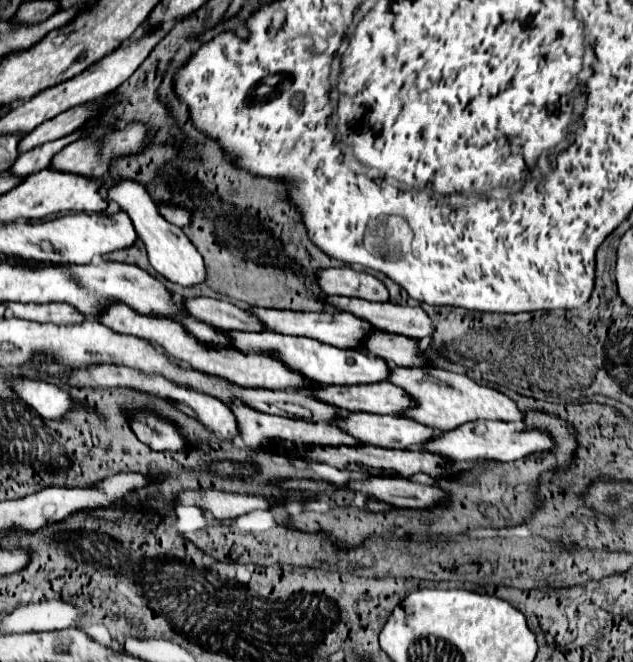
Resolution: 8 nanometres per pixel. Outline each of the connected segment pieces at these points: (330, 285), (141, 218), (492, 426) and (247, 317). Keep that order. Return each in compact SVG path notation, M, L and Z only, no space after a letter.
M327 268L319 276L321 290L327 296L349 296L367 302L389 302L387 286L369 272L345 268Z
M123 180L123 182L115 184L115 186L109 190L109 198L115 200L115 202L121 206L121 210L129 212L129 218L133 220L139 238L141 238L141 240L145 242L145 246L147 246L151 266L153 266L163 278L167 278L169 282L187 286L187 288L205 282L205 264L203 264L201 254L199 254L197 248L185 238L185 234L183 234L181 228L177 228L175 224L169 224L169 222L157 212L155 202L151 200L149 192L147 192L143 186L139 186L139 184L133 182L133 180Z
M477 420L477 422L469 422L463 424L461 428L449 430L449 432L441 432L441 436L437 436L437 440L429 440L429 444L425 444L425 450L433 452L433 454L441 454L449 460L455 462L469 462L469 460L495 460L495 462L515 462L521 458L527 458L531 454L539 454L539 452L553 452L555 450L555 440L549 432L545 430L535 430L535 428L515 428L509 422L501 422L501 420Z
M191 298L185 300L189 304L189 312L197 316L197 320L205 320L221 330L239 330L239 332L265 332L265 324L255 318L251 312L233 306L231 302L215 300L215 298Z

